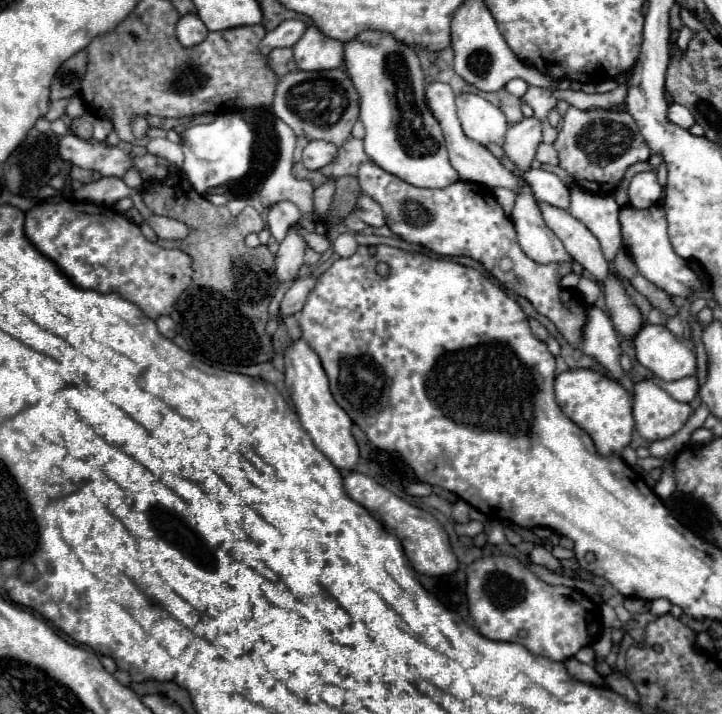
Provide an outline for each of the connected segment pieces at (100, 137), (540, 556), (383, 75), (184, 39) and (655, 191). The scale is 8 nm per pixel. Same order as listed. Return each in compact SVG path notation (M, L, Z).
M96 119L94 121L94 139L96 141L104 141L110 131L112 131L112 123L108 119Z
M540 545L534 547L534 551L530 553L530 561L532 561L532 563L538 563L538 565L542 565L542 567L554 571L554 573L564 571L562 563L560 563L548 549L544 549L544 547L540 547Z
M366 31L356 41L346 43L344 59L346 59L348 75L354 81L354 87L358 89L358 95L360 95L360 119L366 129L364 149L366 149L368 157L384 171L400 177L402 181L406 181L414 187L442 189L442 187L448 187L450 183L458 181L458 173L454 171L454 167L448 161L448 151L444 145L442 129L424 103L426 83L424 83L424 75L422 75L416 51L412 47L398 45L398 41L390 35Z
M188 13L188 15L180 17L180 21L176 23L176 35L178 35L182 45L192 47L192 45L198 45L200 41L204 41L204 37L208 35L208 29L200 21L198 15Z
M654 171L638 173L632 177L630 187L628 187L630 207L648 209L650 205L654 205L660 199L660 195L662 195L662 187L658 185Z

